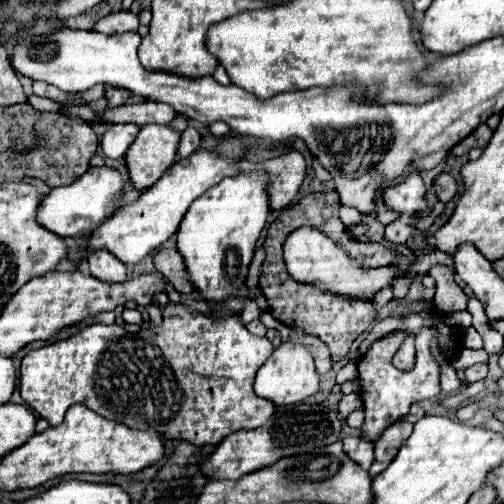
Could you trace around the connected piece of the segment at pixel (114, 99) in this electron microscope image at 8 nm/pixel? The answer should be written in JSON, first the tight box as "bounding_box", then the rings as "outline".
{"bounding_box":[104,86,130,108],"outline":[[[104,86],[106,90],[106,98],[108,98],[108,108],[116,108],[116,106],[122,106],[128,98],[130,98],[130,92],[126,88],[116,88],[116,86]]]}

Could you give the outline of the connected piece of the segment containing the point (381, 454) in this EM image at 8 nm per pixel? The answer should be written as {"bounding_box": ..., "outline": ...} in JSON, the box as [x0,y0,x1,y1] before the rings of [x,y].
{"bounding_box":[368,420,412,478],"outline":[[[400,420],[396,424],[392,424],[392,428],[384,430],[380,440],[374,444],[374,462],[368,470],[368,474],[372,478],[388,468],[388,464],[398,454],[400,446],[410,438],[410,434],[412,434],[412,424],[408,420]]]}

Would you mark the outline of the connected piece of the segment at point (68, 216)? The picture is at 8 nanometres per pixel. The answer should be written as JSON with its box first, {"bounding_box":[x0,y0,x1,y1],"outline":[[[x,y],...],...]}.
{"bounding_box":[36,166,122,238],"outline":[[[108,166],[90,168],[76,182],[50,190],[50,194],[38,206],[36,222],[40,222],[42,228],[62,238],[68,238],[68,236],[88,238],[108,216],[114,214],[120,196],[122,196],[122,178],[114,168],[108,168]]]}

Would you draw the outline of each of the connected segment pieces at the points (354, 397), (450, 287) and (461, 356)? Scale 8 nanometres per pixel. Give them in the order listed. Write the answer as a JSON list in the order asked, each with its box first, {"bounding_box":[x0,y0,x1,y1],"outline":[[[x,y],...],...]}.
[{"bounding_box":[338,392,362,418],"outline":[[[352,392],[352,394],[348,394],[348,396],[344,396],[344,398],[340,400],[340,404],[338,404],[338,412],[340,412],[342,418],[348,418],[348,414],[354,412],[356,408],[360,408],[360,406],[362,406],[362,404],[360,404],[358,394]]]},{"bounding_box":[430,266,468,314],"outline":[[[432,266],[430,276],[436,280],[436,296],[434,306],[440,312],[452,314],[456,310],[466,310],[468,296],[462,292],[462,288],[454,282],[454,272],[446,266]]]},{"bounding_box":[452,348,488,370],"outline":[[[460,348],[460,352],[456,354],[456,358],[452,358],[452,366],[456,370],[466,370],[478,362],[488,362],[488,354],[486,350],[468,350],[468,348]]]}]

